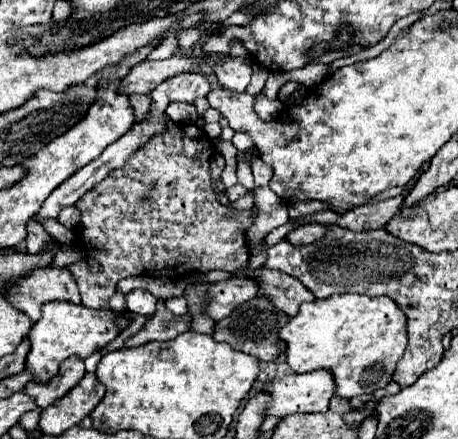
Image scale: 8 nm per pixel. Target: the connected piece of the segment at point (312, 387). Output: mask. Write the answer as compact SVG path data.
M325 369L305 375L273 377L261 389L271 395L265 415L287 417L295 413L323 413L333 397L333 379Z

